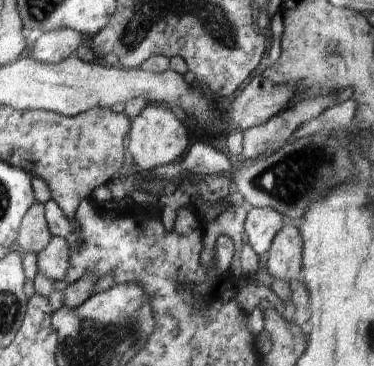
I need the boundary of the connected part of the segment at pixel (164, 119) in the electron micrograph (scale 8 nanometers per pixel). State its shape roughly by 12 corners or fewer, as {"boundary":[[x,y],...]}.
{"boundary":[[165,107],[132,119],[128,150],[150,170],[178,160],[190,138]]}

